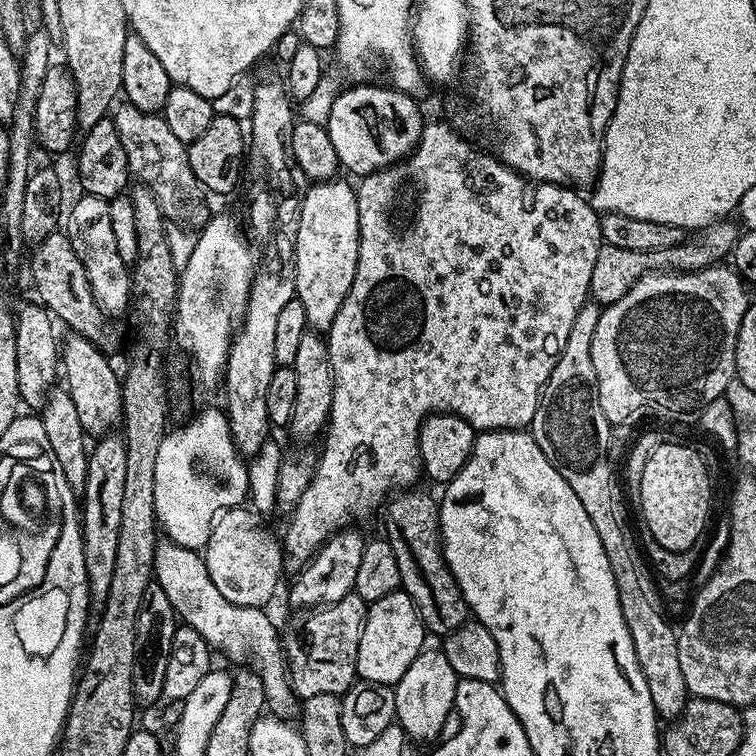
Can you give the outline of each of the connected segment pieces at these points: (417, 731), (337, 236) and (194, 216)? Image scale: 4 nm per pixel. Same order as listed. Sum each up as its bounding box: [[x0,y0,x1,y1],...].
[[395,650,458,741],[296,178,360,334],[114,103,210,230]]

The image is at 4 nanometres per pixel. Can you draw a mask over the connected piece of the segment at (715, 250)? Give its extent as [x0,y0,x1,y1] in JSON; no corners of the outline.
[589,219,738,306]

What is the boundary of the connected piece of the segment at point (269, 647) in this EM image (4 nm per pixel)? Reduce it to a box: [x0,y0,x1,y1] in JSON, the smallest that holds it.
[155,538,298,718]

